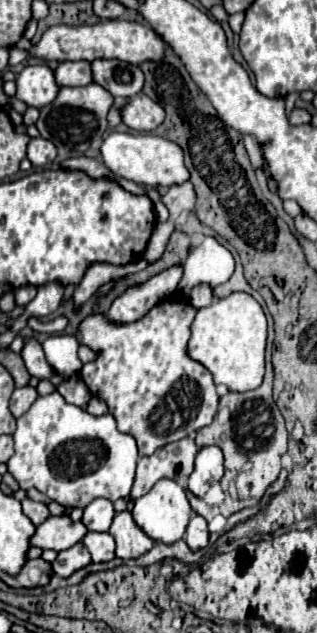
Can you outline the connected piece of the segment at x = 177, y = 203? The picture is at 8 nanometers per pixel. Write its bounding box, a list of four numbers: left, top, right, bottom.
[160,182,196,220]

